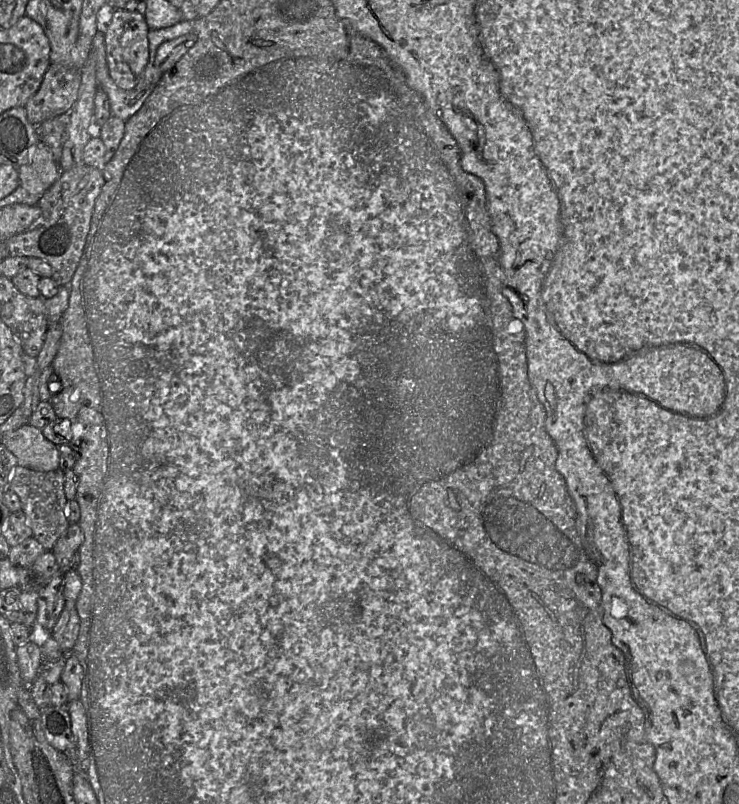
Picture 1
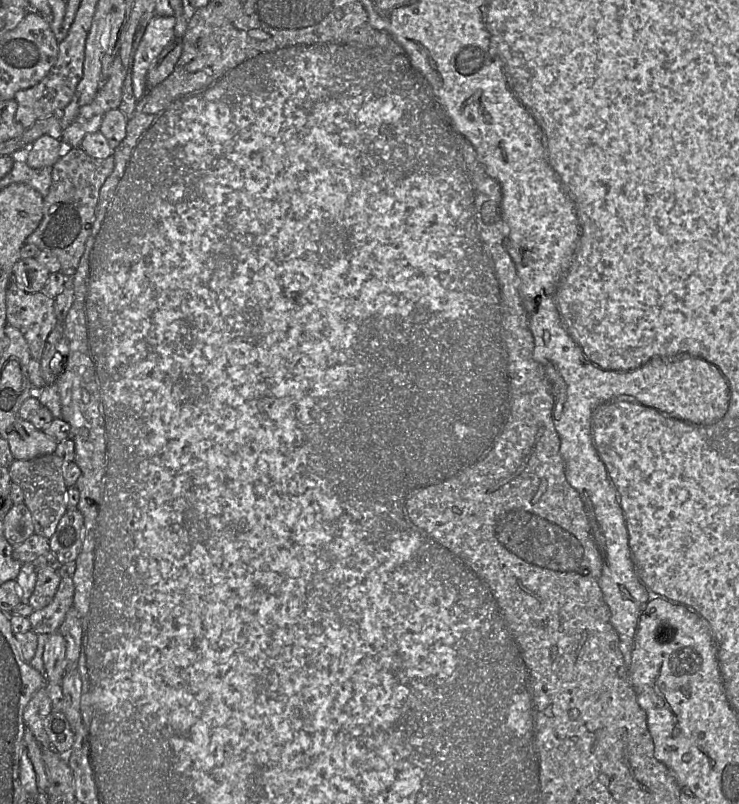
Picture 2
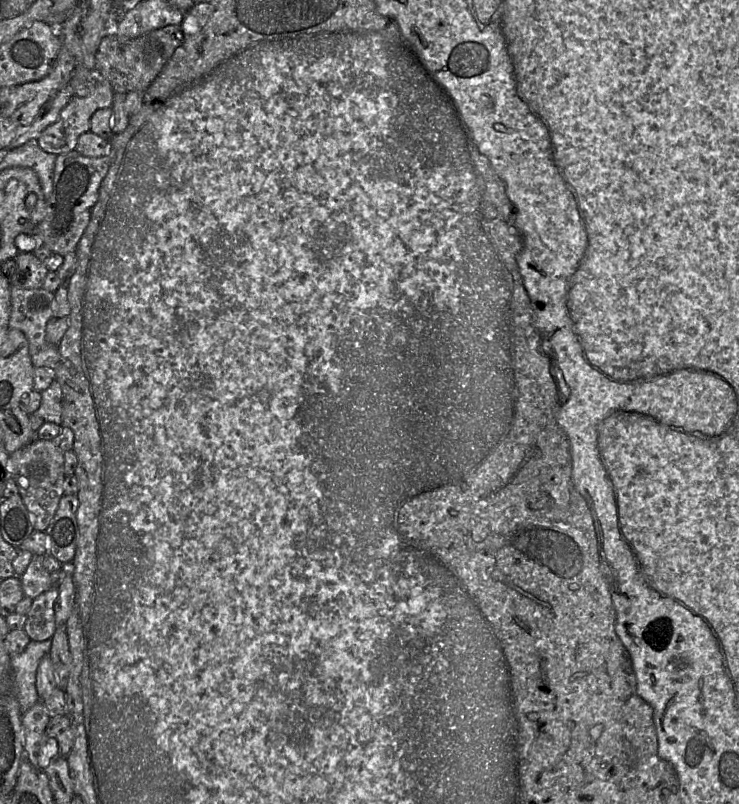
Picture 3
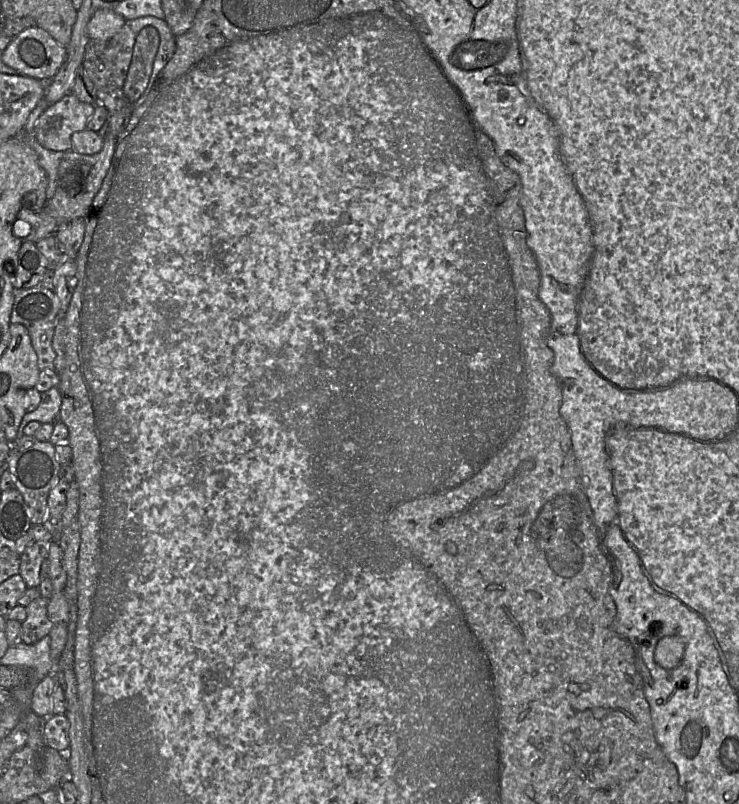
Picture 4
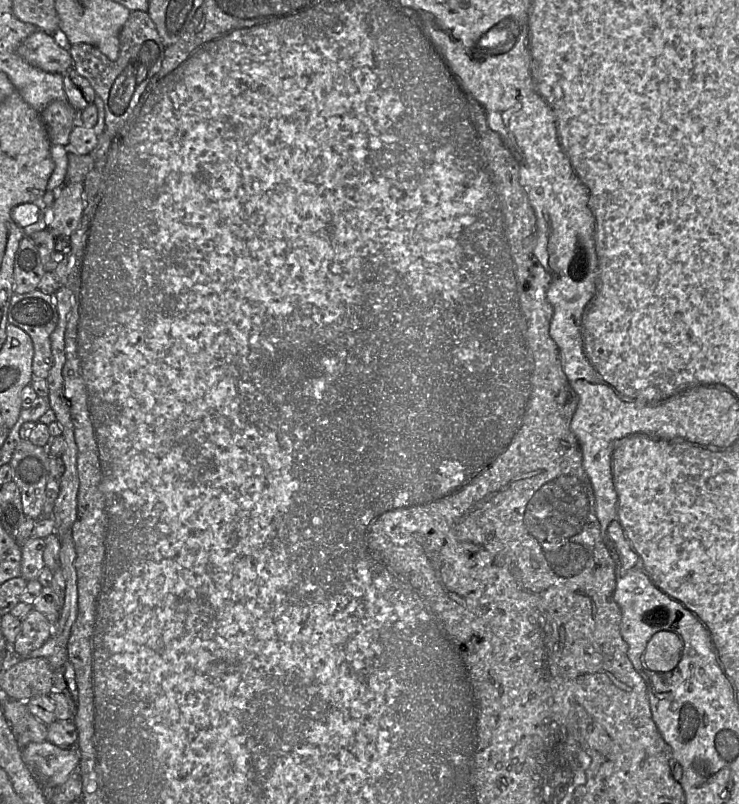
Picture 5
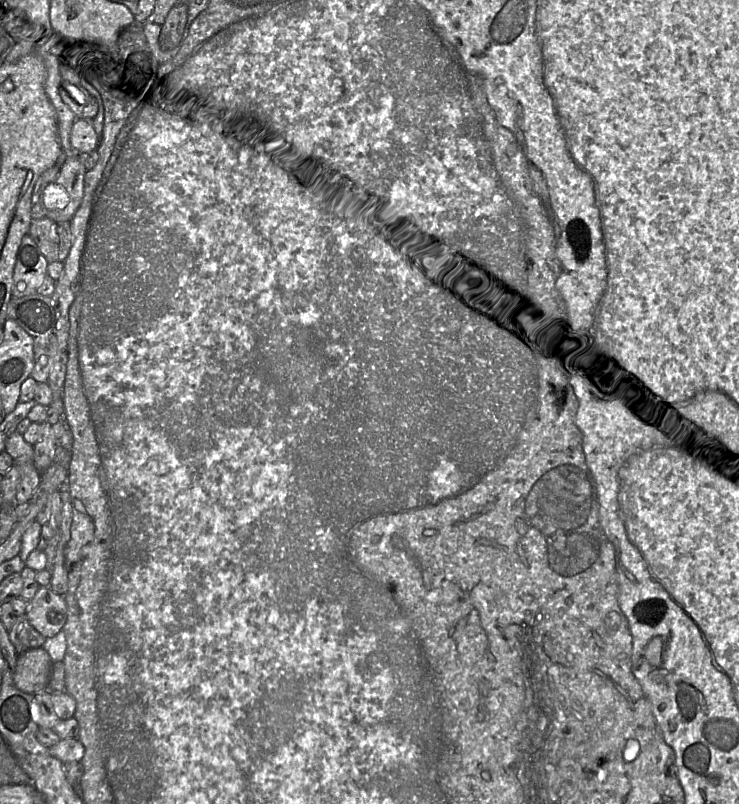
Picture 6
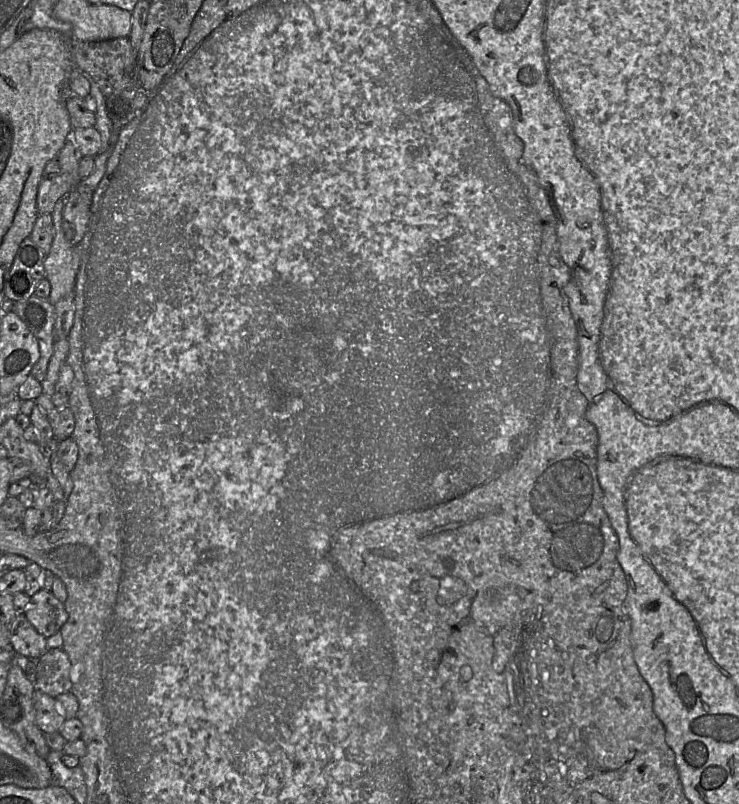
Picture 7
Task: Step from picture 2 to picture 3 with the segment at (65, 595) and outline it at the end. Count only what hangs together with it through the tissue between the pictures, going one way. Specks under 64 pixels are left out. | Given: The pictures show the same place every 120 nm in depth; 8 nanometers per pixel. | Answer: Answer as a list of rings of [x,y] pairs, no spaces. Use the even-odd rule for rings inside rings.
[[[53,586],[33,600],[23,628],[31,640],[41,642],[52,639],[57,628],[55,604],[58,596],[58,586]]]

